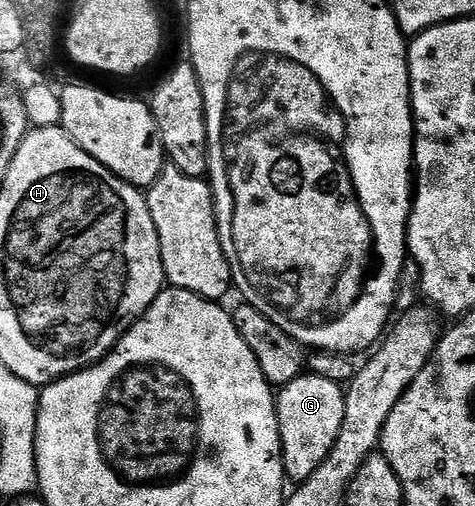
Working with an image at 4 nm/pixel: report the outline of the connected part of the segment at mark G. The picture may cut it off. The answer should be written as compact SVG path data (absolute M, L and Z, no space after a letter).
M303 372L276 394L278 427L282 441L282 468L287 479L301 484L330 455L344 424L346 395L330 378Z

